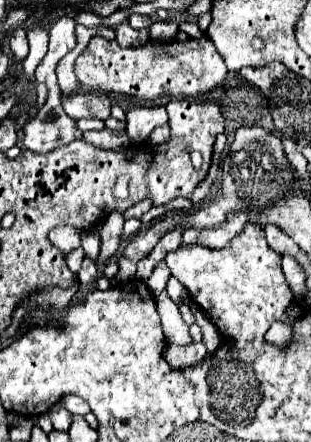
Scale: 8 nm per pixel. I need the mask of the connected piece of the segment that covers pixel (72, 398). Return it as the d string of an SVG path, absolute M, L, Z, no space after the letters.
M67 394L67 396L63 396L63 398L61 398L61 404L63 404L71 414L85 416L85 414L89 412L89 404L87 404L83 398L75 396L75 394Z

